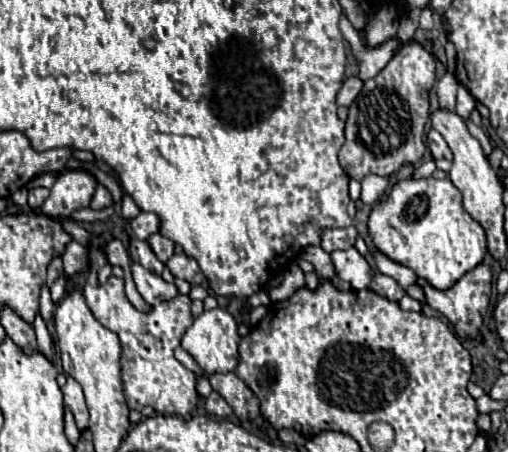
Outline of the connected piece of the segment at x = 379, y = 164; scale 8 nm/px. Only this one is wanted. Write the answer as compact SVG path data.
M431 42L407 44L397 56L371 80L363 84L363 90L349 106L349 118L345 122L345 144L339 150L339 164L347 176L361 180L365 174L389 176L397 172L405 162L419 162L425 154L425 124L429 122L429 90L435 82L435 54Z

